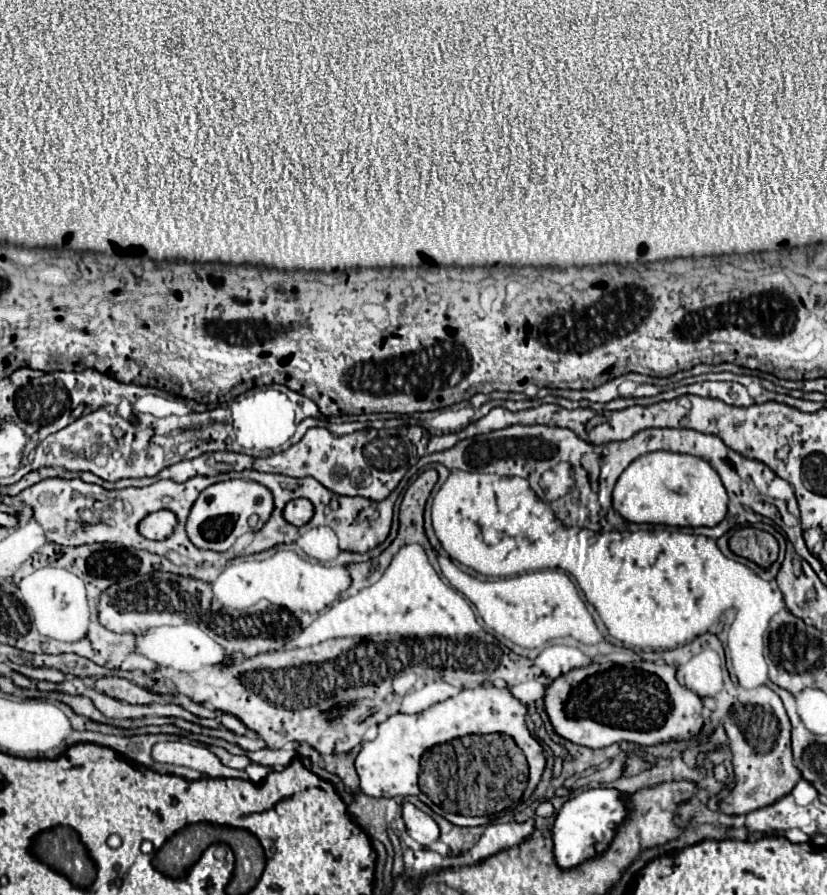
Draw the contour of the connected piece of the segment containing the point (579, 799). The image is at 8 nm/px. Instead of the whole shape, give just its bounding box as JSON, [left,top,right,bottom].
[552,788,626,868]

